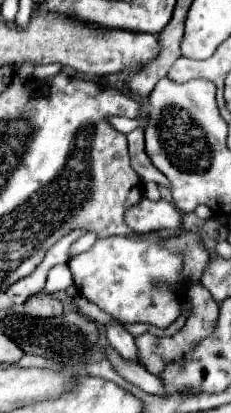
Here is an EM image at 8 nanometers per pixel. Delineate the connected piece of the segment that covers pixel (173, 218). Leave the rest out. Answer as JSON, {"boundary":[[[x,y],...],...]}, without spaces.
{"boundary":[[[142,197],[136,205],[126,211],[126,223],[136,233],[148,233],[156,229],[176,229],[182,223],[178,209],[166,199],[150,201]]]}

